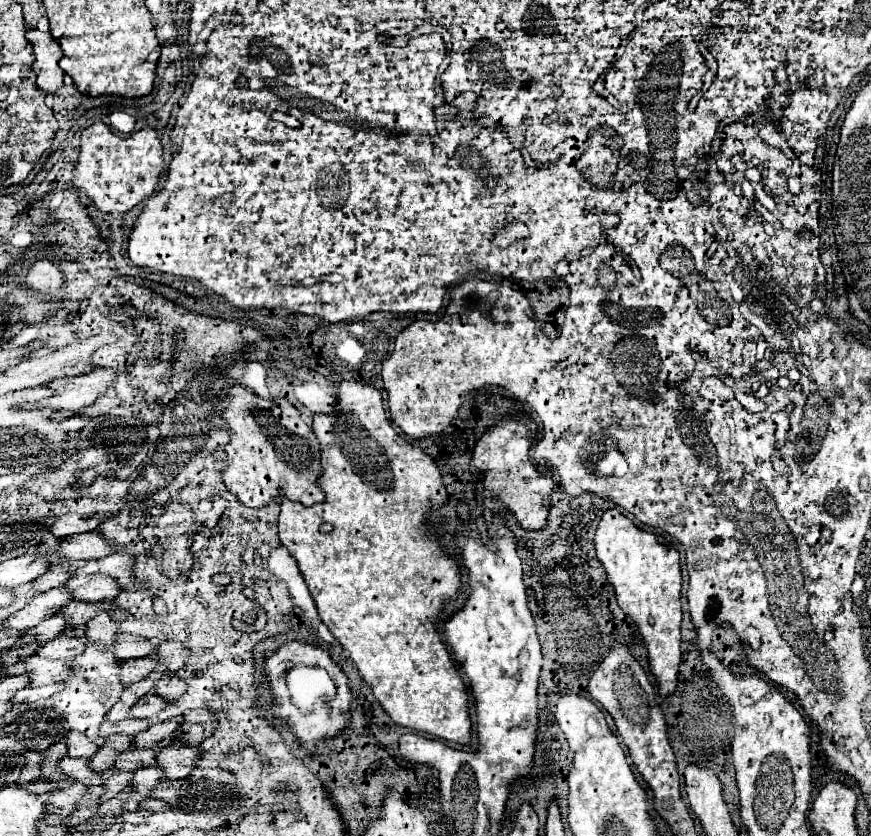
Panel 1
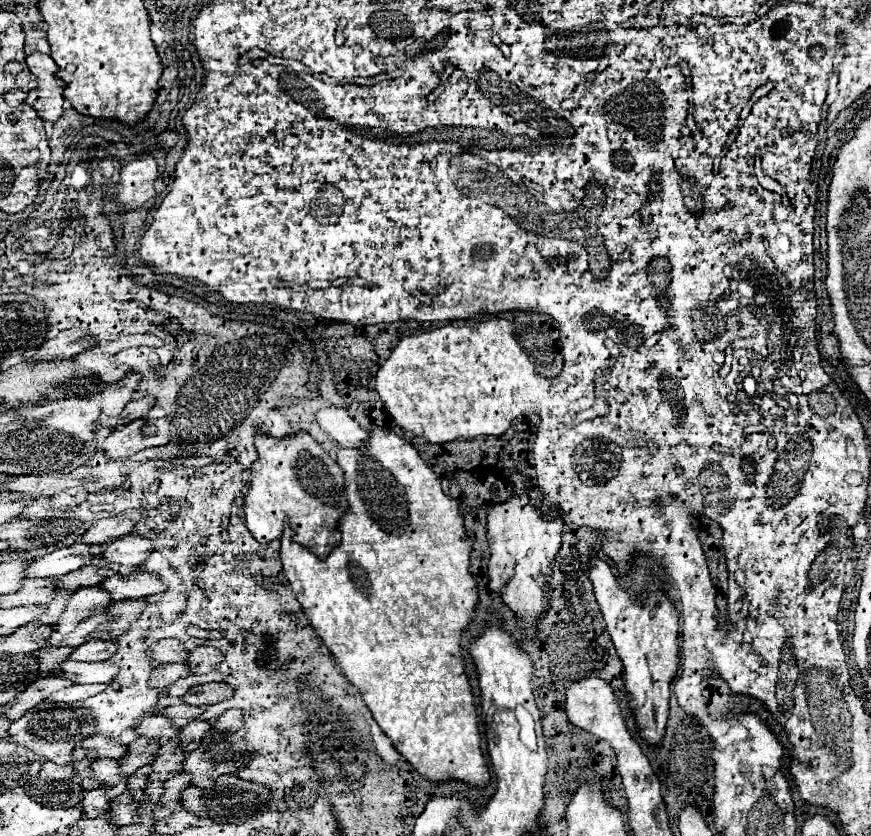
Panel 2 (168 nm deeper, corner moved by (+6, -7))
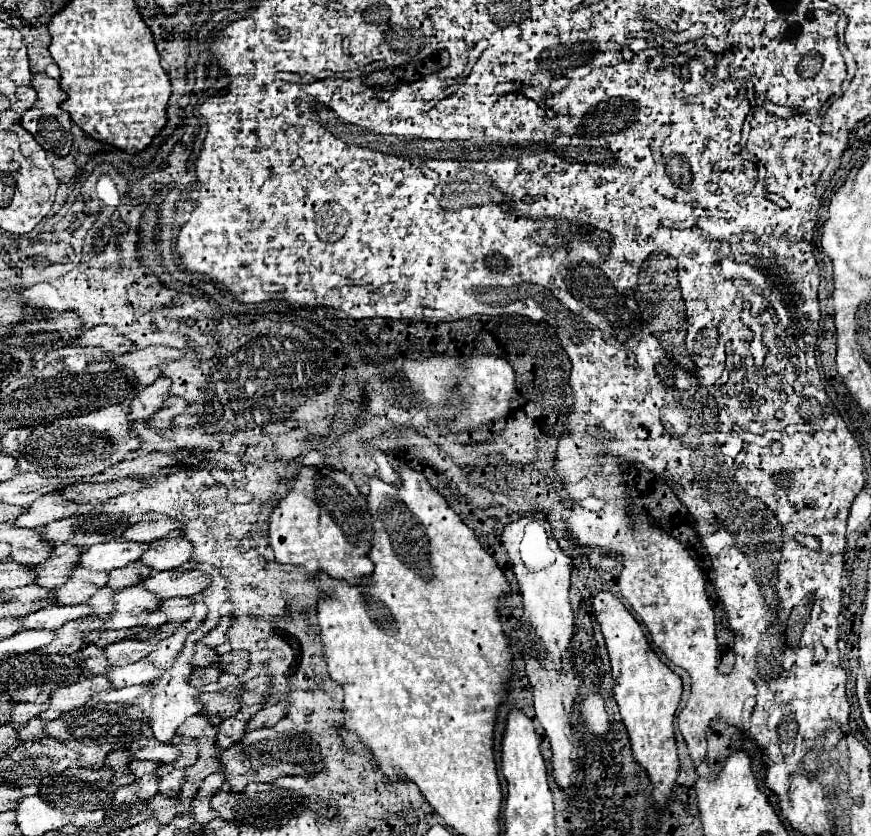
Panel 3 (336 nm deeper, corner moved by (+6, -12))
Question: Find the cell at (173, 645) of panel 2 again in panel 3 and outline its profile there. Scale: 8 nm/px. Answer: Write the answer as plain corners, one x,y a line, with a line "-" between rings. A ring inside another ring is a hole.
199,643
195,657
193,657
193,665
195,667
209,667
209,665
215,665
215,663
219,663
219,653
213,647

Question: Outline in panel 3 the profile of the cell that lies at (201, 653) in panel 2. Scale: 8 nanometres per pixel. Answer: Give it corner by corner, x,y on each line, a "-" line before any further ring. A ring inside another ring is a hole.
229,651
229,653
221,655
219,665
223,665
225,673
241,675
243,671
249,669
249,653
247,651

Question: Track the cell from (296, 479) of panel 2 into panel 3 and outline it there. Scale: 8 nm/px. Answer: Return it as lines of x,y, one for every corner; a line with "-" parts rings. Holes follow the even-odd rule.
301,467
299,479
291,481
291,491
279,501
277,509
271,513
269,523
269,543
275,551
275,559
287,565
301,565
309,577
325,573
333,579
343,579
349,585
365,583
373,573
373,561
369,559
369,549
373,547
373,529
367,511
367,499
359,493
357,485
343,471
335,469
311,469

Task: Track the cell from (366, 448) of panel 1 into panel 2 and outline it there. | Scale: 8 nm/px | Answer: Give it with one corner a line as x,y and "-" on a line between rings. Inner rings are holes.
373,426
369,430
369,436
363,444
363,448
335,448
335,462
343,470
345,478
345,496
347,496
347,510
339,518
339,532
341,532
341,542
333,546
327,558
315,556
309,548
293,542
293,528
289,520
283,524
283,534
281,534
281,562
283,562
283,572
297,594
297,600
301,602
305,614
309,616
311,626
315,628
317,636
323,640
323,644
331,650
331,654
337,656
345,678
361,692
367,708
371,710
375,722
381,726
381,730
393,740
395,748
399,754
413,764
421,776
425,776
431,782
447,782
447,780
463,780
475,786
485,786
489,782
489,770
481,752
481,738
479,738
479,728
477,728
477,714
473,708
473,692
469,686
469,678
465,674
465,662
461,660
463,650
459,646
459,636
461,630
467,628
473,606
477,604
479,592
477,592
477,582
469,572
469,552
473,542
465,538
465,528
463,528
463,518
459,516
457,502
445,496
441,490
439,478
433,474
433,470
423,462
423,458
417,454
417,450
403,438
399,438
395,432

